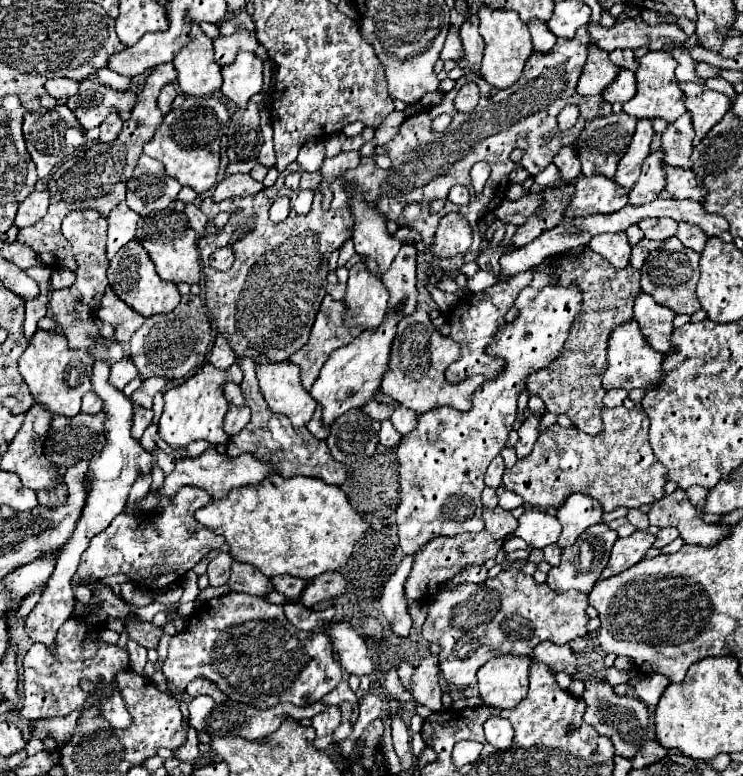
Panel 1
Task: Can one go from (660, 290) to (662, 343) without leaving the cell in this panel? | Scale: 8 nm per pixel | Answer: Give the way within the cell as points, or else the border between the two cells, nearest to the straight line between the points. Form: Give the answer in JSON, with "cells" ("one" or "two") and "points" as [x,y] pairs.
{"cells":"two","points":[[641,293],[651,295],[656,303],[669,307],[677,314]]}

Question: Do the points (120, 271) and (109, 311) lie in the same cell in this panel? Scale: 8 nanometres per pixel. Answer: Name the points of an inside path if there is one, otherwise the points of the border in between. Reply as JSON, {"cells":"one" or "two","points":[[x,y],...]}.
{"cells":"two","points":[[109,286],[128,307],[131,307],[131,310],[143,315],[143,318],[145,318]]}

